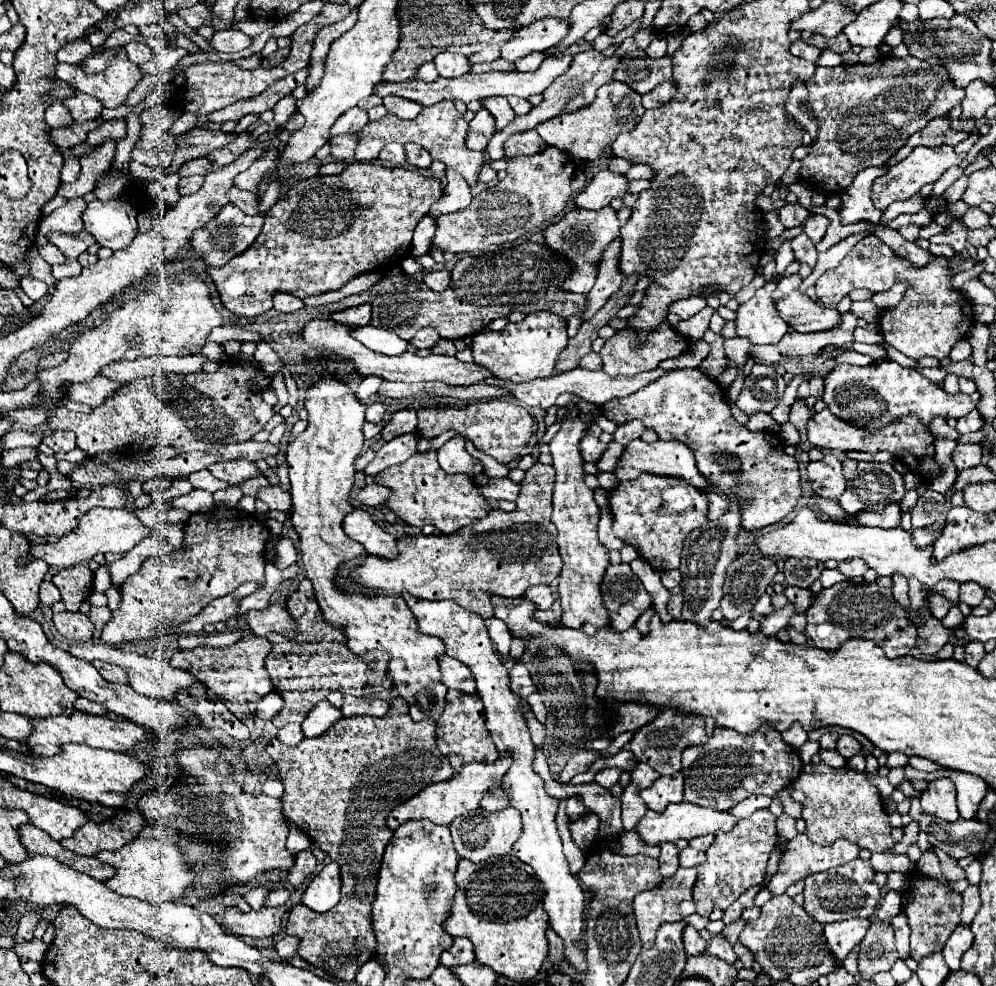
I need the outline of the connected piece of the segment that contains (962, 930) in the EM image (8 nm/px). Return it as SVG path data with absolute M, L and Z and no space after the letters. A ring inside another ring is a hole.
M958 925L952 933L952 937L946 941L946 947L942 949L944 961L948 963L950 969L960 969L960 957L970 949L974 941L974 933L966 925Z

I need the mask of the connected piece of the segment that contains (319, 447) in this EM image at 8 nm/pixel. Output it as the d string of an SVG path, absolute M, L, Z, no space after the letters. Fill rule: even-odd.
M326 377L318 383L314 383L312 387L308 387L306 391L306 399L304 405L308 409L308 429L296 437L286 451L286 463L288 463L288 473L290 473L290 493L292 493L292 525L300 537L300 555L306 567L306 577L312 581L314 585L314 593L316 593L316 601L324 613L324 619L330 621L332 625L340 625L346 629L348 635L348 649L356 655L356 657L364 657L368 653L374 651L382 651L390 655L388 661L388 671L386 675L392 679L396 689L422 689L422 693L418 693L412 699L406 699L408 707L410 707L410 717L412 721L422 721L422 719L432 719L438 721L438 717L444 711L444 697L448 687L440 681L440 665L438 659L440 655L444 655L444 641L440 641L440 637L432 637L432 635L424 635L420 633L416 619L412 617L412 611L408 609L406 601L402 597L394 597L394 595L380 595L380 597L364 597L364 595L346 595L342 591L338 591L334 577L336 577L336 569L346 561L346 559L354 559L358 555L364 553L364 547L358 541L352 541L344 529L342 529L342 519L346 513L352 511L350 505L350 491L354 485L354 461L356 457L362 453L364 449L364 435L362 435L362 425L364 425L364 411L366 405L362 405L356 395L340 381Z

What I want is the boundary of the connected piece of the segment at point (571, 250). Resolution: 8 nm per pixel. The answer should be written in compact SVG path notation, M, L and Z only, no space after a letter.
M604 207L598 211L588 211L588 209L574 209L566 213L562 221L556 225L550 225L546 231L546 245L552 247L552 251L560 251L566 259L574 259L576 271L570 275L568 281L562 283L562 289L574 291L574 293L588 293L594 287L596 281L596 265L600 263L604 247L620 235L620 221L616 217L616 211L612 207Z

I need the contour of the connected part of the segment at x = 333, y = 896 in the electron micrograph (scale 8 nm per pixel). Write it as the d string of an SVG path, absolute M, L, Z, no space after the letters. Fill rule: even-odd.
M328 863L306 887L302 903L318 913L332 909L340 901L340 867Z

